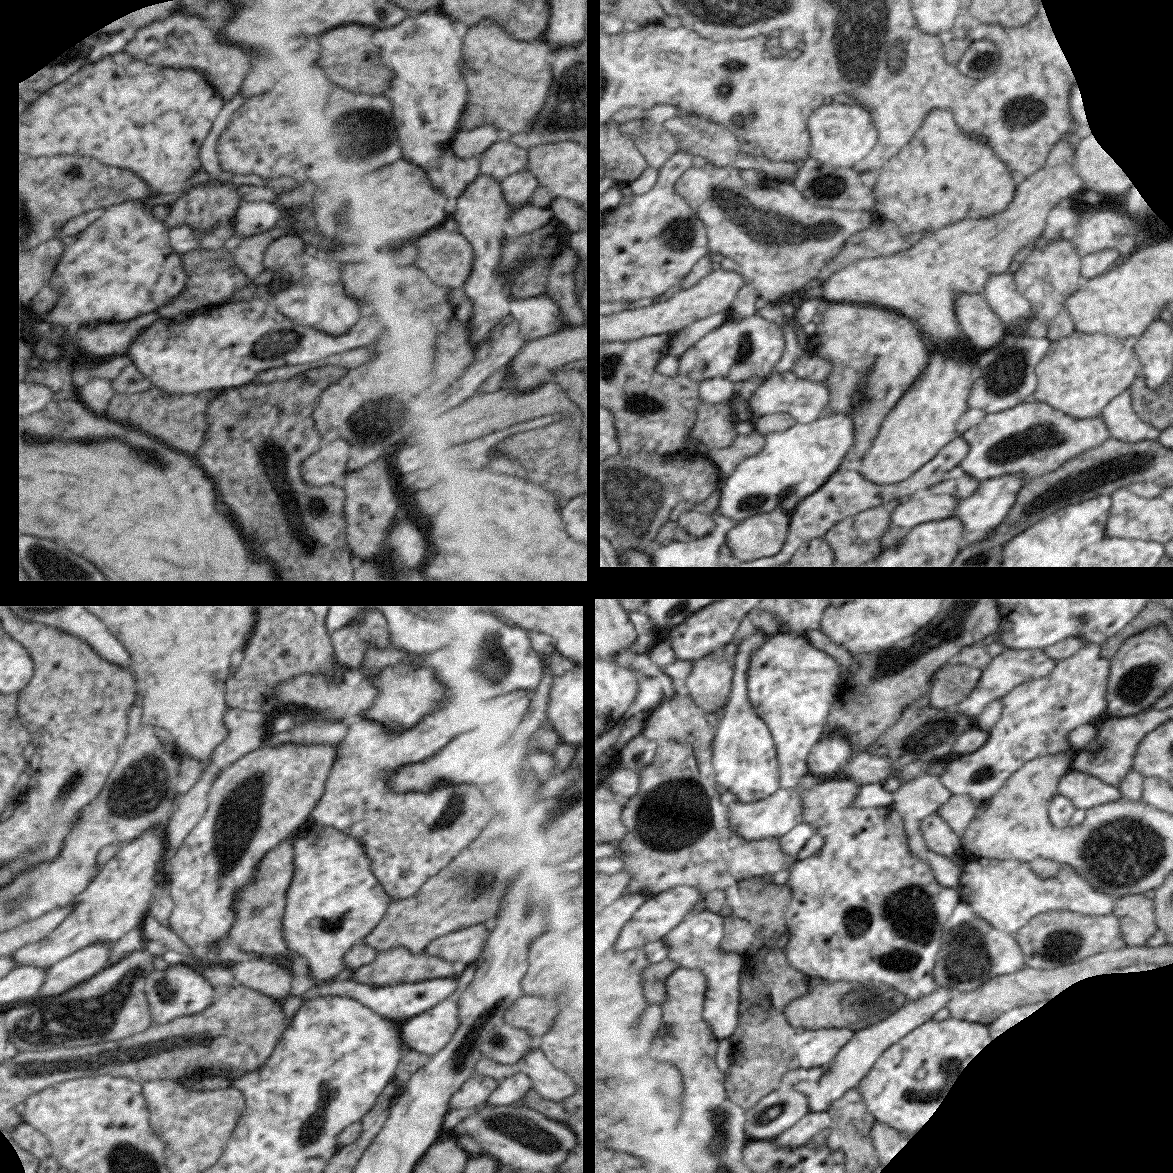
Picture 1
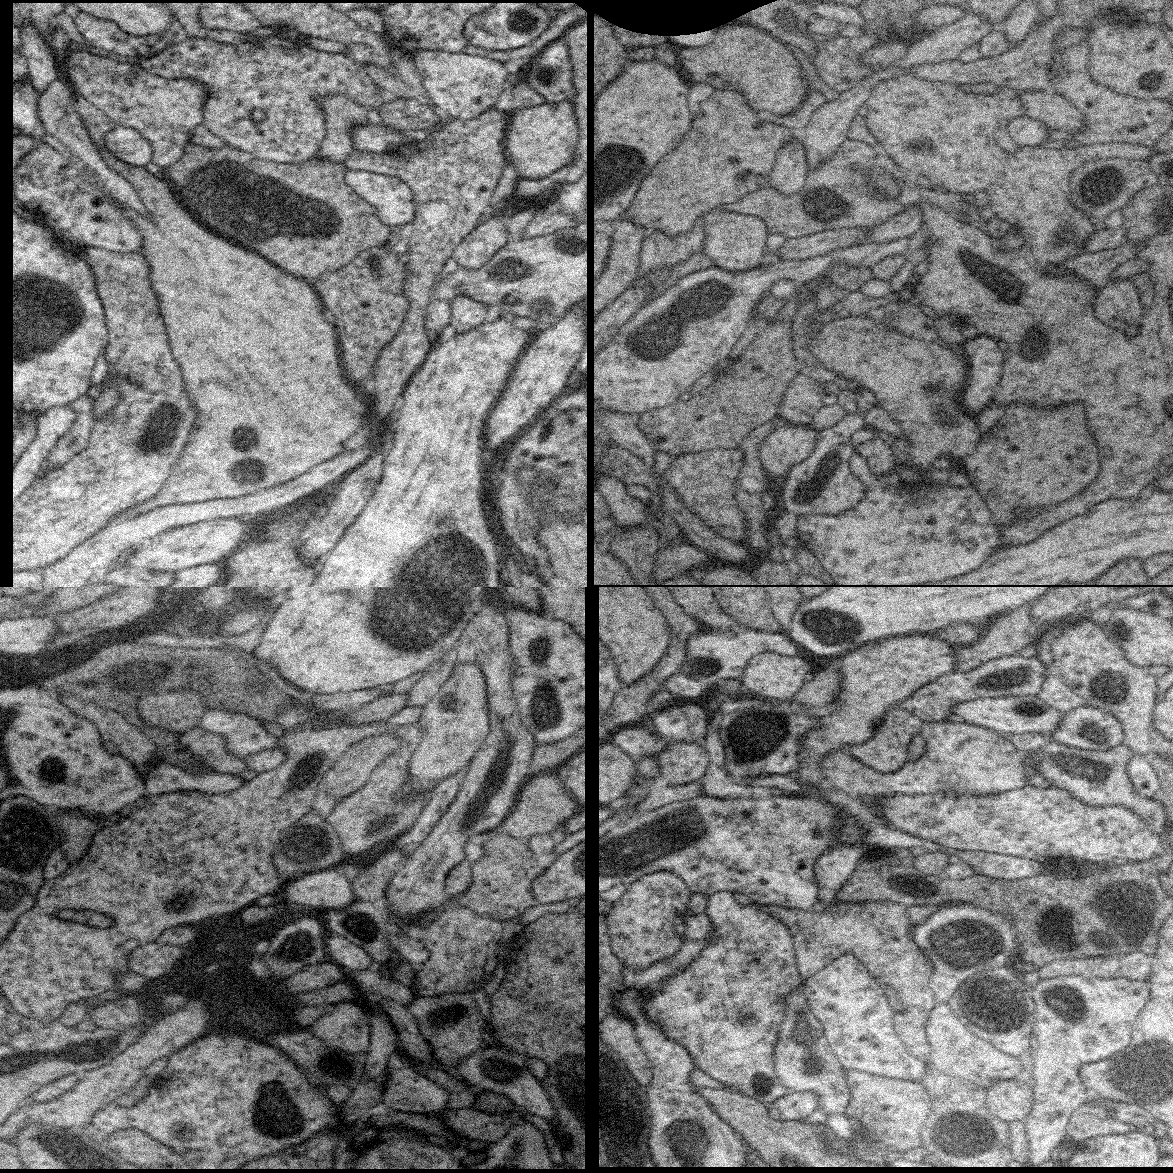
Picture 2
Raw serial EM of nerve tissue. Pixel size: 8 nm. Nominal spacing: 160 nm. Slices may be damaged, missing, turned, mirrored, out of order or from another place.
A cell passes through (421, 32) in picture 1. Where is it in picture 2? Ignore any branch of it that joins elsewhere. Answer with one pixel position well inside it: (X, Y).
(642, 116)

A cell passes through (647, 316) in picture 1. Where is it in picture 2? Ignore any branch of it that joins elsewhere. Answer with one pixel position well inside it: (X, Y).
(786, 448)

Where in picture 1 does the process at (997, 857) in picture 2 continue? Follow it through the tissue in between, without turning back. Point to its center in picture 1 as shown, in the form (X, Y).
(1009, 670)

